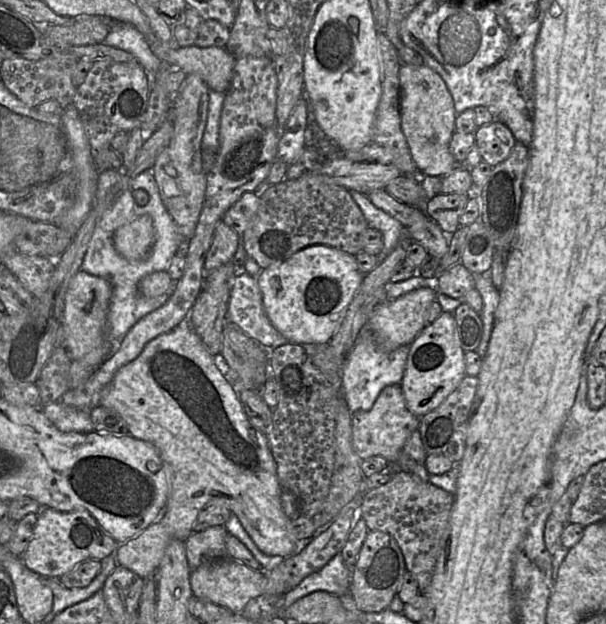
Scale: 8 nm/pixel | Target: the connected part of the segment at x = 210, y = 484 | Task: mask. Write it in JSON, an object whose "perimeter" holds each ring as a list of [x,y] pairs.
{"perimeter":[[[190,312],[176,327],[148,342],[137,358],[117,371],[111,383],[102,390],[99,396],[98,405],[116,411],[125,421],[128,434],[136,439],[143,440],[154,445],[158,449],[162,459],[169,468],[170,492],[163,514],[140,535],[123,544],[118,545],[116,559],[119,565],[131,570],[143,579],[154,577],[160,566],[169,542],[172,539],[178,539],[185,542],[193,533],[193,525],[196,522],[200,511],[206,507],[206,505],[211,504],[224,504],[230,510],[230,512],[236,515],[255,545],[261,552],[266,555],[280,555],[282,557],[288,558],[294,555],[297,551],[301,550],[302,547],[304,547],[307,543],[309,543],[309,541],[297,541],[291,532],[292,520],[286,516],[282,508],[281,494],[283,492],[283,488],[280,485],[277,477],[276,462],[269,449],[266,434],[255,429],[250,424],[243,410],[242,404],[237,397],[237,394],[232,389],[221,370],[217,367],[215,357],[206,350],[200,338],[194,331],[192,321],[190,320]]]}

